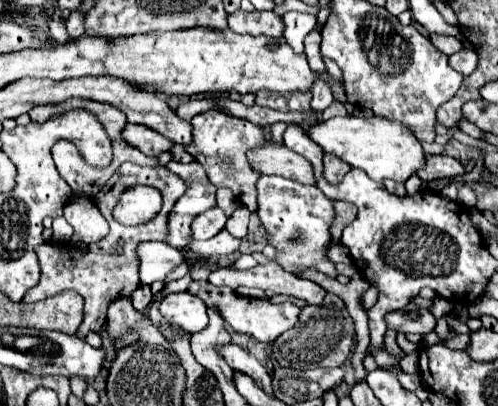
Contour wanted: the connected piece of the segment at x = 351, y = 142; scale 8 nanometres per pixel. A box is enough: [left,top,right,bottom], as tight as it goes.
[306,117,424,181]

